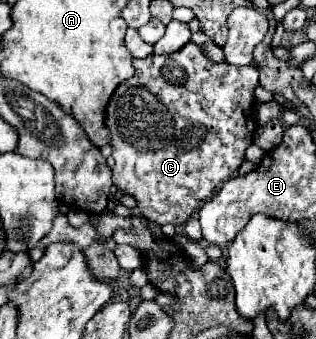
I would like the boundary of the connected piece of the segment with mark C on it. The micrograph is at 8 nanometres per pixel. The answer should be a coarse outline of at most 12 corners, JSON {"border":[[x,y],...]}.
{"border":[[187,42],[105,108],[113,184],[185,224],[253,144],[259,68]]}

